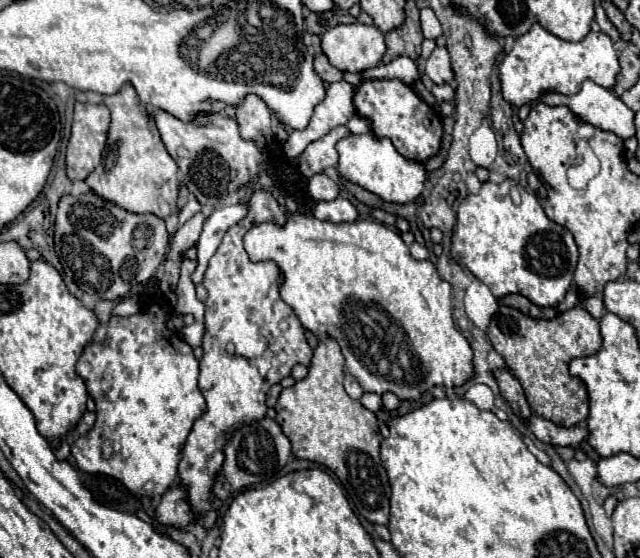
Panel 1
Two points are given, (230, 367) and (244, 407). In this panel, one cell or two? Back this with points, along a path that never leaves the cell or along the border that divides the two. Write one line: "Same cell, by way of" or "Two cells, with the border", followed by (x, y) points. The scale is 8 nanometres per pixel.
Same cell, by way of (244, 401)

